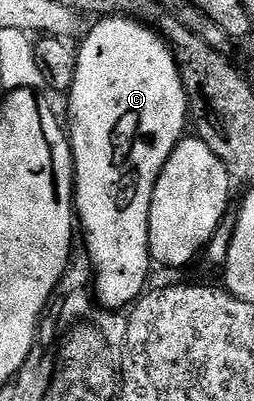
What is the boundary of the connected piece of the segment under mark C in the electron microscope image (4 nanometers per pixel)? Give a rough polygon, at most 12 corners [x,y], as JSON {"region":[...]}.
{"region":[[102,17],[68,138],[92,290],[150,275],[150,206],[190,105],[169,43]]}

